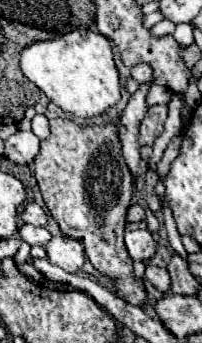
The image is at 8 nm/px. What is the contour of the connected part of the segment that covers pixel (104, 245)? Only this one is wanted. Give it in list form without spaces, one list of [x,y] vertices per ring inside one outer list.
[[[55,117],[51,119],[51,135],[40,142],[39,155],[33,165],[43,201],[61,233],[83,243],[91,265],[113,281],[123,301],[143,307],[147,303],[145,281],[135,277],[133,259],[123,243],[125,215],[137,187],[121,155],[119,125],[87,125],[69,117]]]

